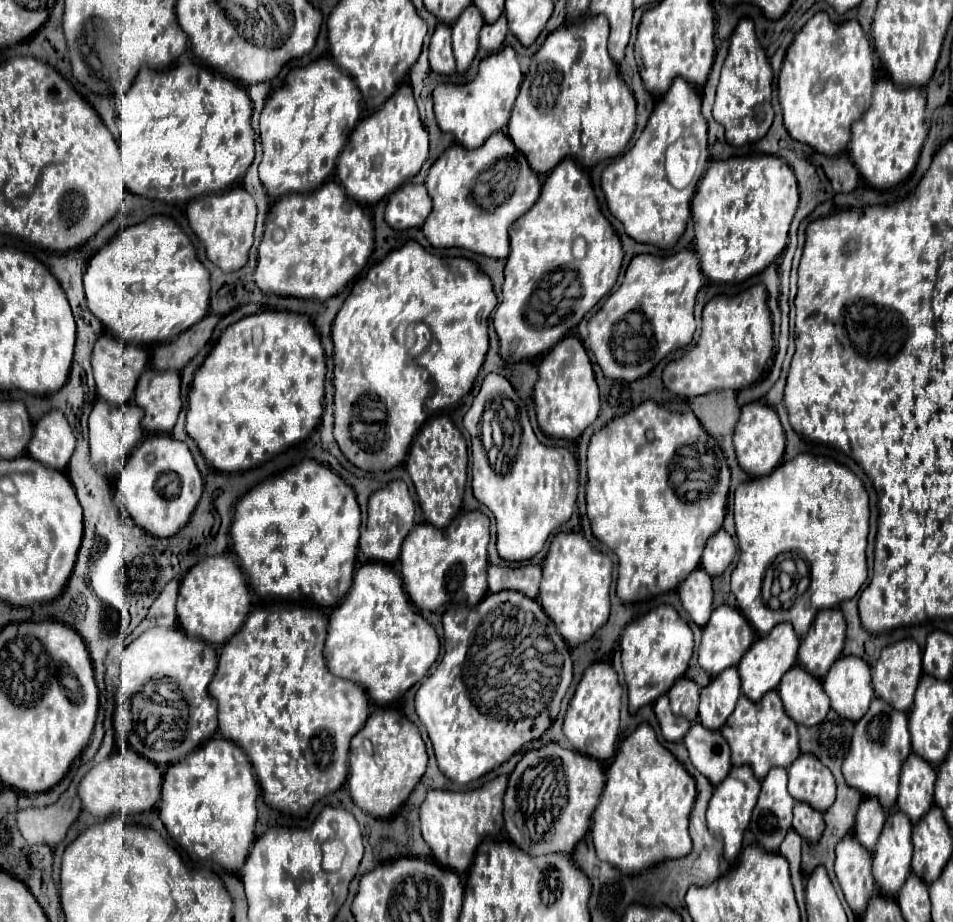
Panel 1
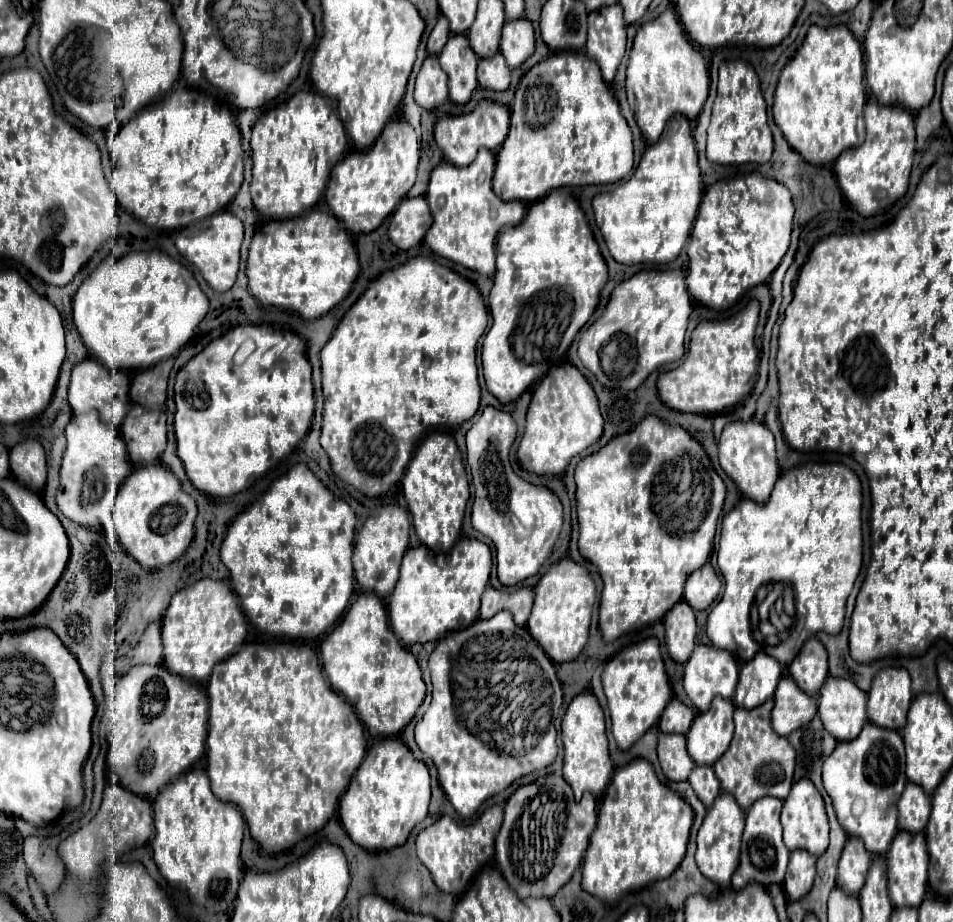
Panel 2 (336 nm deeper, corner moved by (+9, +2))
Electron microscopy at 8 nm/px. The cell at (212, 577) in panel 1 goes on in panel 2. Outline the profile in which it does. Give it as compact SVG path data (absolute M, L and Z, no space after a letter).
M203 578L193 588L183 588L173 596L163 616L161 636L165 668L189 682L201 684L209 678L217 662L233 656L241 648L247 636L247 620L241 614L237 594L227 582Z

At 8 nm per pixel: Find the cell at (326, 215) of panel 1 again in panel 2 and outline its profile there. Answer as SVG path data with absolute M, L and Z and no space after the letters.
M305 212L293 220L267 222L255 232L247 254L249 292L263 306L275 306L315 320L337 306L351 290L359 272L355 246L343 224L327 212Z

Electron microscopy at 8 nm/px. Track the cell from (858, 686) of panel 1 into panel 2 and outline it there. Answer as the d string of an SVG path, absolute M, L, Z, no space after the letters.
M829 676L819 692L819 718L839 742L853 740L867 724L867 694L849 680Z

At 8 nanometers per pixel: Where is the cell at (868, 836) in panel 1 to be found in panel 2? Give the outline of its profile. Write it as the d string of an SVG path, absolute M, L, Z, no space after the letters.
M849 840L845 852L841 854L837 886L851 896L857 896L865 884L867 870L871 866L871 856L861 848L861 840Z

